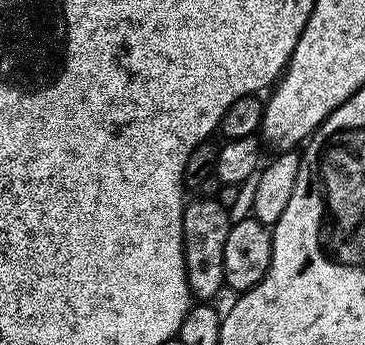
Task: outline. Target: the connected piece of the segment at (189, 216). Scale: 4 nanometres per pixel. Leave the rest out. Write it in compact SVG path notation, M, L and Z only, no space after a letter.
M201 196L195 197L195 202L187 201L182 208L182 243L184 244L184 260L186 261L186 279L190 285L191 295L198 300L214 300L221 290L224 290L226 281L224 280L224 243L228 241L228 232L232 225L232 217L230 218L231 211L224 204L220 204L217 198L204 198Z

